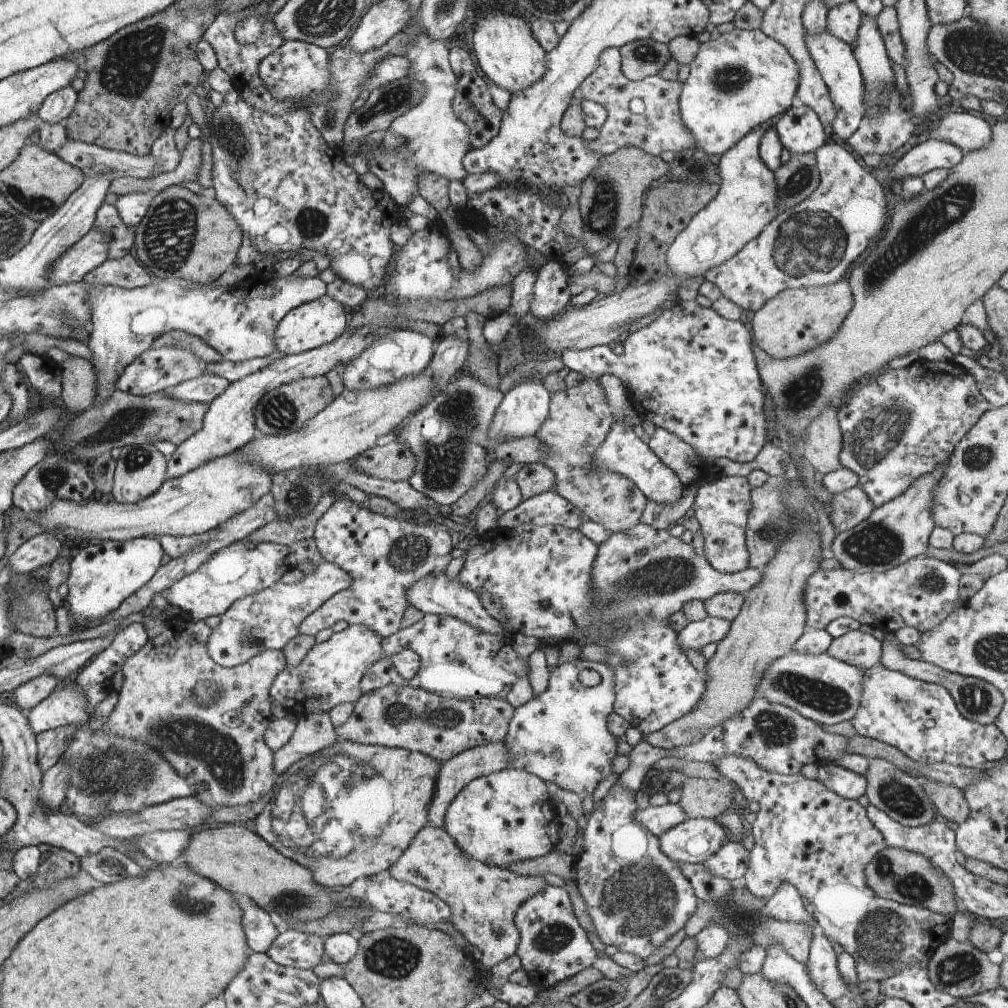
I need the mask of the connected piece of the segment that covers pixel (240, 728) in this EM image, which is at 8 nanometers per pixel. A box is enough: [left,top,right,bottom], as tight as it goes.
[105,615,286,809]

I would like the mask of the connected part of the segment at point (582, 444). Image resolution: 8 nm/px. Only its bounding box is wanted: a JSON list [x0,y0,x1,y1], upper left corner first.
[536,378,648,533]

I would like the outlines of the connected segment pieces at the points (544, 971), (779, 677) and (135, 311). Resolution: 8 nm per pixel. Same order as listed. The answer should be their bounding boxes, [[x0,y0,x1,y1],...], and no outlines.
[[514,885,634,989],[756,651,866,724],[86,271,326,407]]

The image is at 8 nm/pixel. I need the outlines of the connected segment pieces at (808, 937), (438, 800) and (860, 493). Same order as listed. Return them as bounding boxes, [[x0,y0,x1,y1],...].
[[685,882,814,962],[429,741,511,827],[829,485,876,533]]

